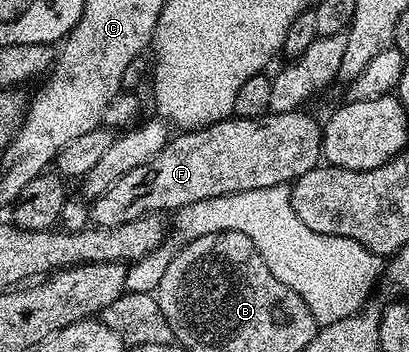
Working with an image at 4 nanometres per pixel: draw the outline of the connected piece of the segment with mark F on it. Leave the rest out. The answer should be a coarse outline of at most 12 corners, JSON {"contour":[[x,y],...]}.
{"contour":[[304,111],[172,136],[90,206],[108,229],[293,183],[320,164]]}

